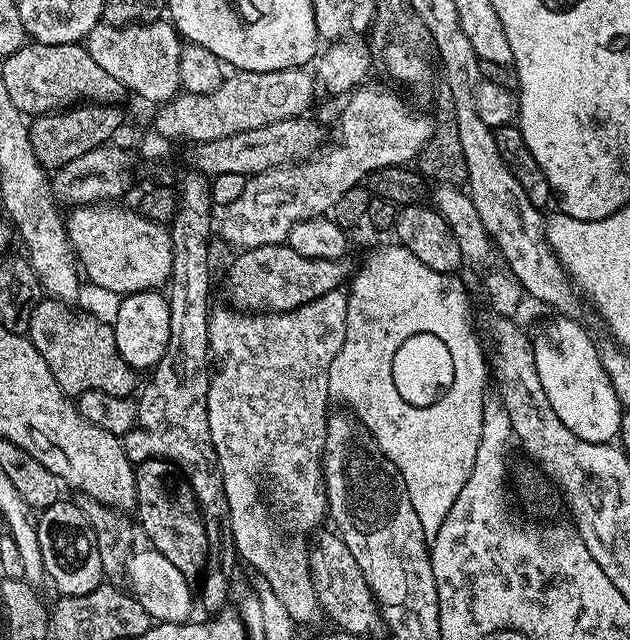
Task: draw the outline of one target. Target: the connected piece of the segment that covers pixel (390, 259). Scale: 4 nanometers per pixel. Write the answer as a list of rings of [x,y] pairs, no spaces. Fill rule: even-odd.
[[[401,244],[393,245],[386,246],[383,250],[372,251],[367,256],[366,263],[362,266],[362,271],[359,274],[357,271],[349,283],[349,286],[351,286],[346,294],[348,320],[346,321],[346,331],[344,332],[344,344],[340,348],[340,352],[336,352],[336,360],[332,360],[328,384],[330,385],[331,399],[338,401],[339,398],[340,401],[347,402],[351,406],[347,407],[352,411],[354,417],[378,441],[378,446],[384,452],[384,456],[394,461],[400,476],[404,476],[404,484],[408,488],[408,496],[412,500],[412,508],[416,508],[416,516],[420,516],[420,524],[424,528],[424,532],[427,536],[433,536],[437,533],[440,526],[444,524],[452,504],[456,504],[456,496],[460,496],[460,488],[464,488],[464,484],[468,484],[468,480],[472,476],[472,464],[476,464],[476,448],[480,448],[480,432],[484,424],[484,404],[488,397],[488,391],[486,391],[488,358],[485,353],[482,355],[482,346],[478,343],[478,338],[474,335],[473,328],[470,327],[470,302],[466,299],[466,286],[461,282],[461,277],[458,274],[436,272],[432,268],[428,268],[428,264],[420,264],[420,260],[416,260],[416,256],[412,256],[412,252],[408,252],[408,248],[404,248]],[[423,340],[435,342],[442,346],[445,357],[450,360],[450,381],[436,388],[428,388],[427,386],[420,388],[417,379],[412,378],[408,384],[408,390],[412,395],[409,395],[400,382],[398,364],[410,342],[411,344],[417,344]]]

